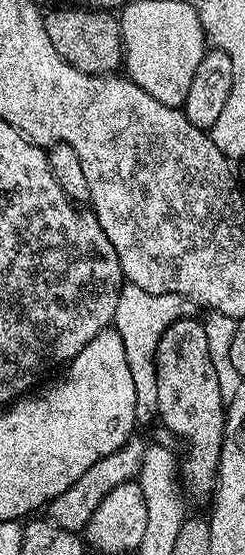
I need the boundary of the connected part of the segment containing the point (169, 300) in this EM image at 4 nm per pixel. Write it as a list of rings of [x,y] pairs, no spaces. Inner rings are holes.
[[[125,283],[120,288],[118,307],[114,311],[114,328],[122,339],[122,347],[126,347],[126,363],[130,366],[130,376],[134,383],[134,415],[137,426],[143,427],[157,420],[158,411],[158,375],[156,374],[156,352],[158,339],[178,319],[189,316],[193,312],[192,302],[182,295],[150,295],[150,291],[142,291],[142,287],[134,287]]]

